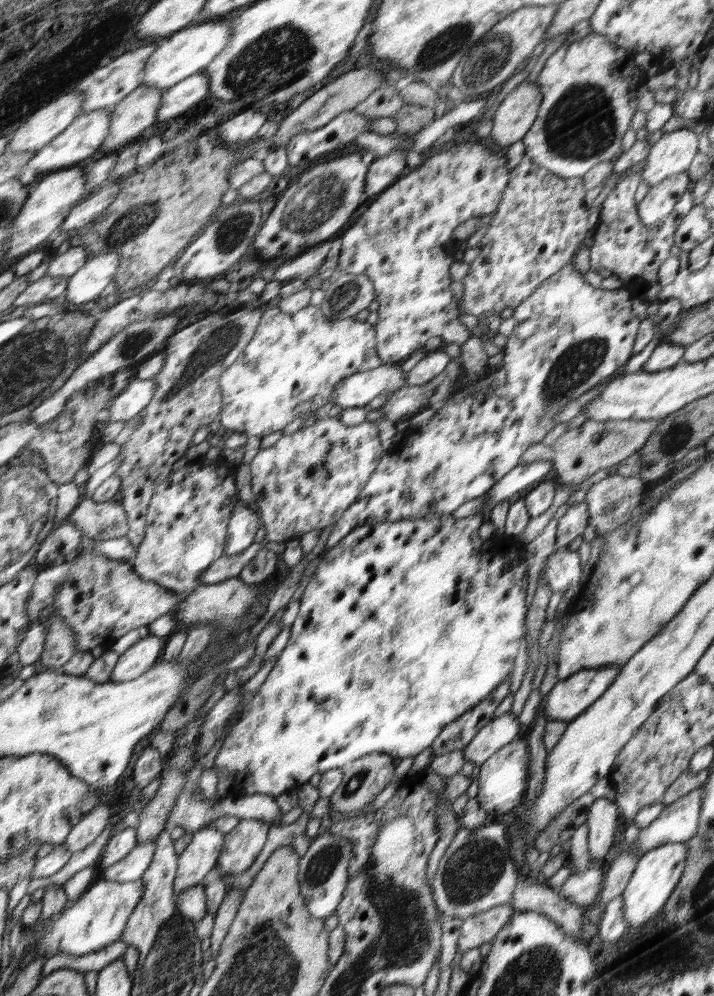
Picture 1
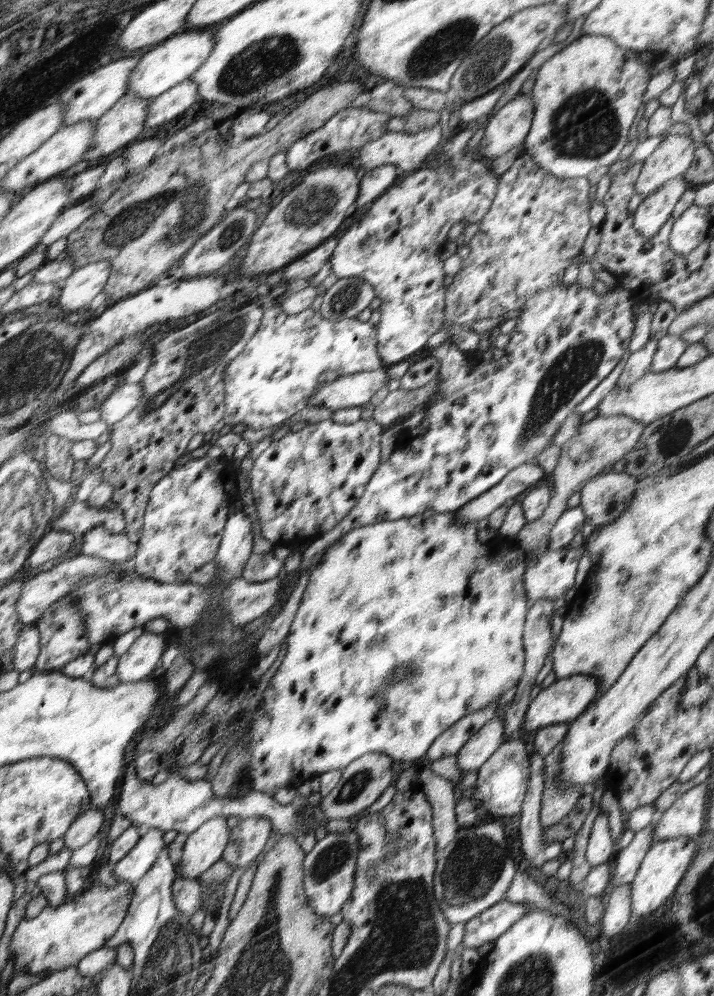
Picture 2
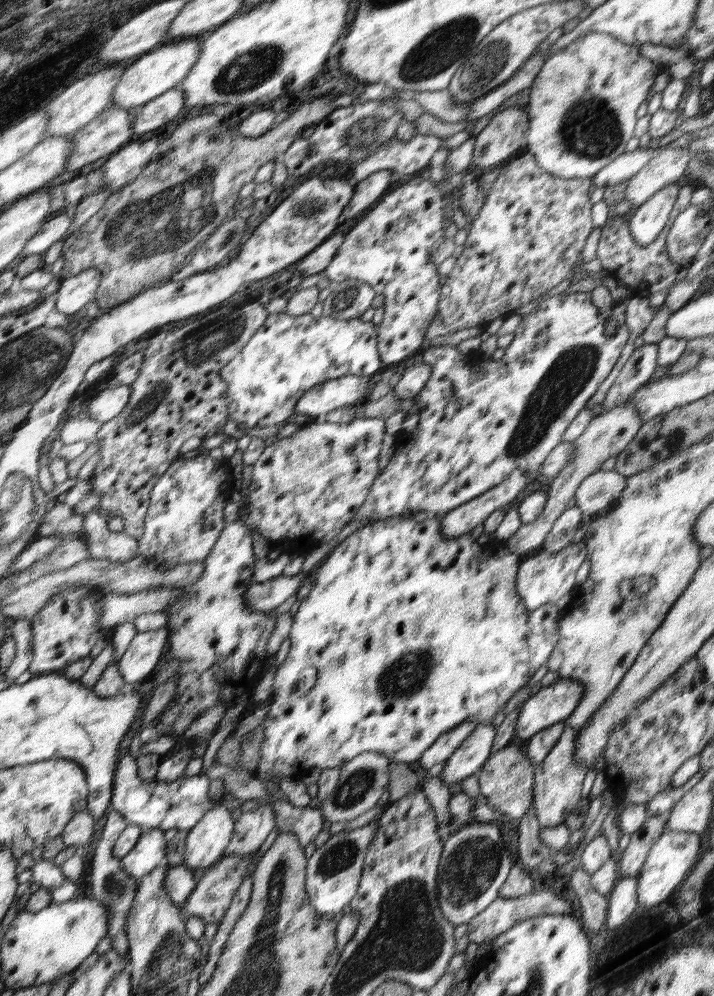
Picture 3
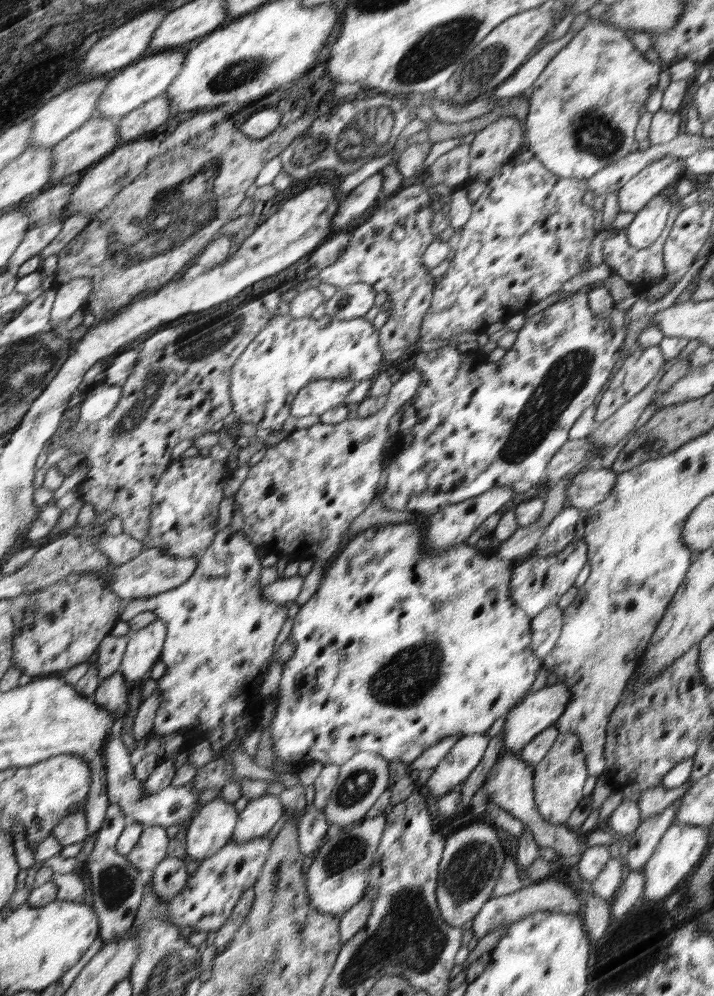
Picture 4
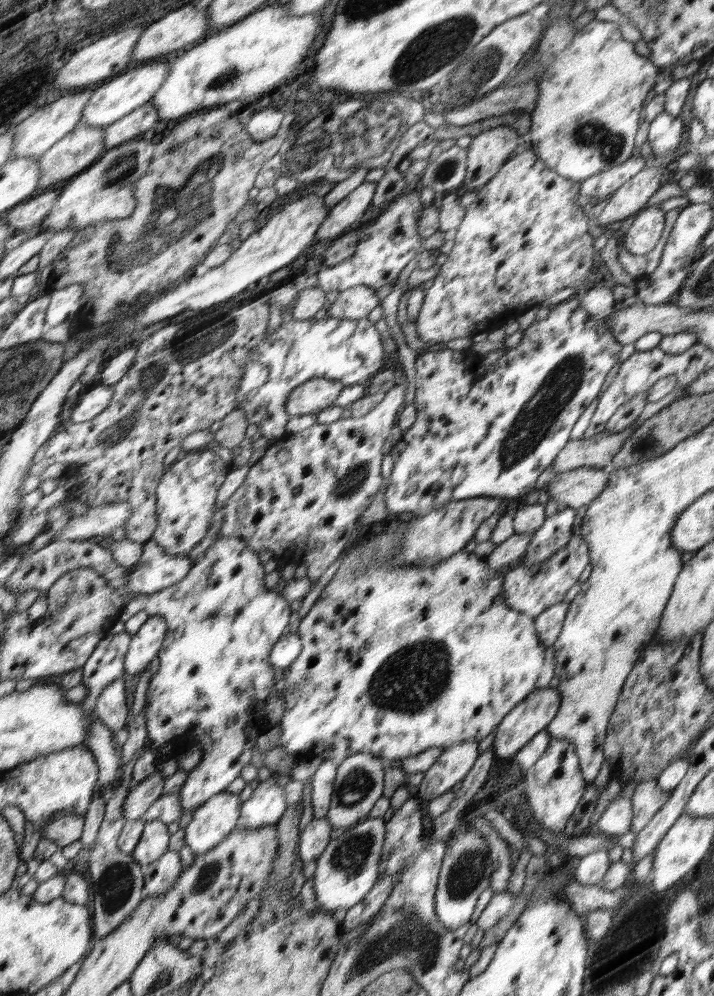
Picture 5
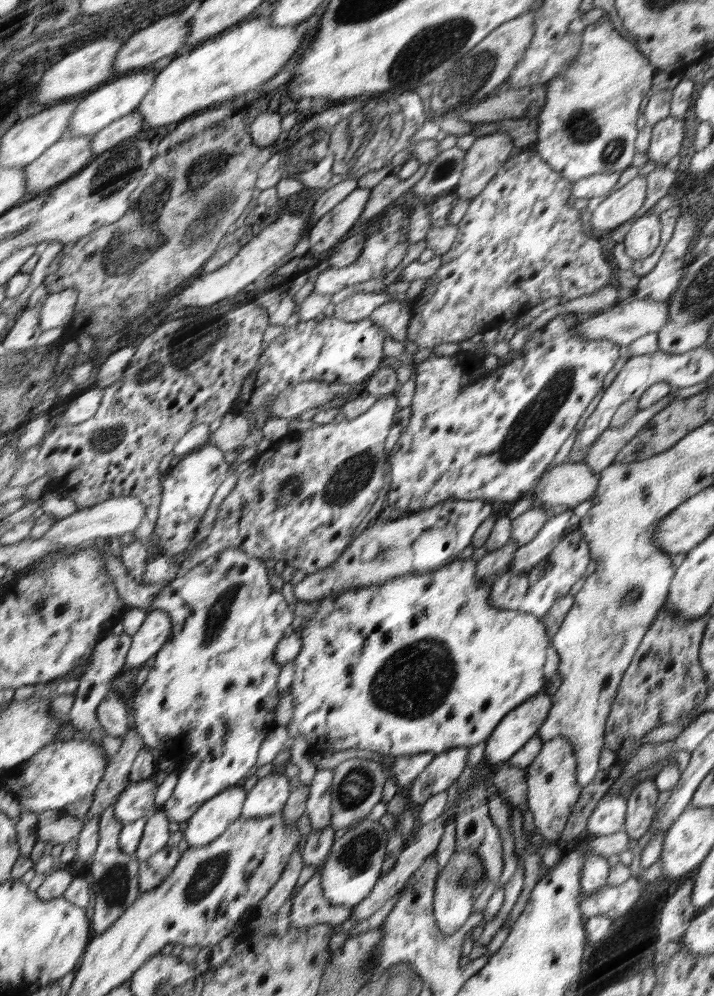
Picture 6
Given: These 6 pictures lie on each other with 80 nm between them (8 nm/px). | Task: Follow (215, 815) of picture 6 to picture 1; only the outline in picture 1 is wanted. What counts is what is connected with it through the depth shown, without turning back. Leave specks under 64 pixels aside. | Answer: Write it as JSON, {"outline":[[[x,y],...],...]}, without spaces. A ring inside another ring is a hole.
{"outline":[[[202,827],[193,833],[192,840],[178,857],[173,889],[175,896],[185,888],[197,885],[216,866],[224,850],[225,834],[215,827]]]}

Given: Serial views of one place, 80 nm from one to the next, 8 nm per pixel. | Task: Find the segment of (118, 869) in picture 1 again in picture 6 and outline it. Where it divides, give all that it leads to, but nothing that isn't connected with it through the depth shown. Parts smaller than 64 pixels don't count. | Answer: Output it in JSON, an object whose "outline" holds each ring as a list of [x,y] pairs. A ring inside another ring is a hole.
{"outline":[[[157,812],[147,817],[148,823],[145,825],[144,836],[134,854],[138,861],[146,860],[152,854],[166,847],[170,831],[168,830],[169,820],[163,812]]]}

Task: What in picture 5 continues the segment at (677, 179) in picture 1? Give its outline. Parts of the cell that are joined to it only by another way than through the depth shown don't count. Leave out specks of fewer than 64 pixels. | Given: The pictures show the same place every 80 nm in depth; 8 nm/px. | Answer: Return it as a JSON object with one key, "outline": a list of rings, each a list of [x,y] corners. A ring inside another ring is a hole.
{"outline":[[[659,204],[641,209],[636,219],[625,233],[623,246],[630,254],[648,254],[661,239],[665,225],[665,212]]]}

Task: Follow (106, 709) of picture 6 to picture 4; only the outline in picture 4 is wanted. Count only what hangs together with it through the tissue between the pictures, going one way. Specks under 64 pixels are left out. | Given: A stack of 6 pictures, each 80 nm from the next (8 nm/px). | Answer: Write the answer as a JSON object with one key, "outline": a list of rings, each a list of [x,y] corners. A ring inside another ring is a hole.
{"outline":[[[118,669],[112,676],[100,681],[98,688],[92,694],[92,698],[97,703],[108,707],[109,712],[117,714],[118,722],[116,724],[118,725],[122,724],[122,718],[125,716],[128,708],[128,689],[129,685],[126,683],[121,669]]]}

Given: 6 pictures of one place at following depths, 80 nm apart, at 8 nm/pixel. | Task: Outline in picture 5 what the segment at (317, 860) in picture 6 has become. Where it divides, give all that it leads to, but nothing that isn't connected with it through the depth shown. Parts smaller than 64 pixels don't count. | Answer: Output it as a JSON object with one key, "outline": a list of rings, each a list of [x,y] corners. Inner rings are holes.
{"outline":[[[313,818],[310,824],[302,831],[302,856],[304,862],[318,860],[324,849],[331,841],[330,832],[333,826],[325,818]]]}

